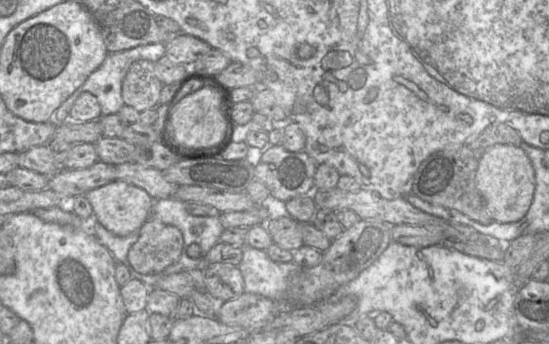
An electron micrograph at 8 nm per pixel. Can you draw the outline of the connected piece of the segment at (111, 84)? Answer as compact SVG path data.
M150 43L134 47L129 50L124 50L116 53L108 53L102 65L96 69L68 99L54 112L50 122L56 125L64 123L70 119L69 114L76 99L83 93L89 92L93 94L99 101L102 116L118 113L123 107L124 101L122 98L122 82L132 63L139 60L149 60L156 63L161 57L166 54L166 47L163 43Z

